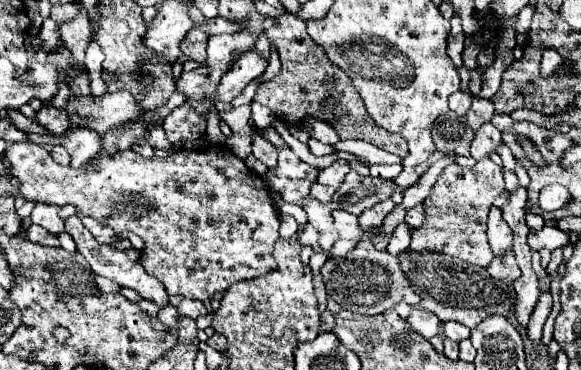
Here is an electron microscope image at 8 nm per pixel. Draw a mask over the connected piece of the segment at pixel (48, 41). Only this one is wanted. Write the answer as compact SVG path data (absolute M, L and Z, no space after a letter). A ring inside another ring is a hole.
M45 18L43 20L43 26L39 30L39 38L42 40L43 52L40 56L43 56L45 51L55 48L57 42L59 42L59 32L57 32L57 24L51 20L51 18Z

